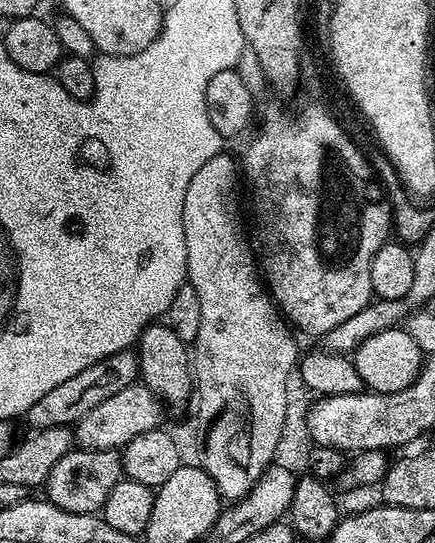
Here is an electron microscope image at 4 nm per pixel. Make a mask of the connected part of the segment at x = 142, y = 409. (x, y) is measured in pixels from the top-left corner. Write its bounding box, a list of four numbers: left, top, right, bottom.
[72,381,164,451]

